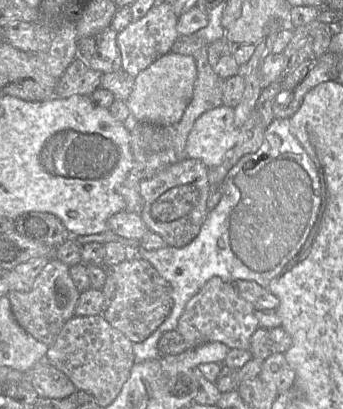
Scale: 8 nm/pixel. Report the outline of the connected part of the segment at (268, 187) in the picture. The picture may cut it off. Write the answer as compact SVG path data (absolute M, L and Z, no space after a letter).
M274 118L265 131L260 148L254 153L244 155L229 170L224 180L224 192L220 202L209 212L198 236L188 245L181 248L167 246L155 251L147 251L139 246L139 240L125 239L111 231L96 235L75 236L81 245L89 242L104 245L114 241L124 247L138 248L141 259L148 261L172 287L173 308L169 317L146 340L132 345L134 362L140 363L162 356L157 346L160 337L167 331L177 331L178 321L187 302L209 279L219 276L228 282L238 279L251 280L268 289L271 280L279 276L303 248L320 212L322 188L314 162L300 142L291 134L289 123L289 119Z

